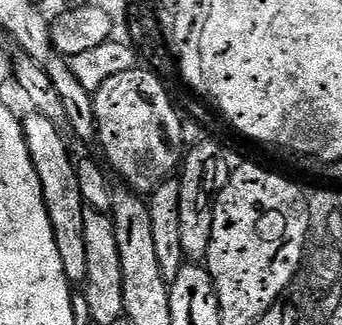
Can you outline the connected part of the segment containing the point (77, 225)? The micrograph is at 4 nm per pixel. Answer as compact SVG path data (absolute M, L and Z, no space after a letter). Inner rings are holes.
M32 115L22 120L22 129L28 154L39 175L40 185L45 192L45 206L55 231L55 243L59 247L59 259L63 259L63 271L69 276L70 282L84 282L89 276L87 271L87 239L83 235L83 211L87 208L81 197L79 179L76 178L76 168L69 165L69 151L64 134L60 133L46 117Z

